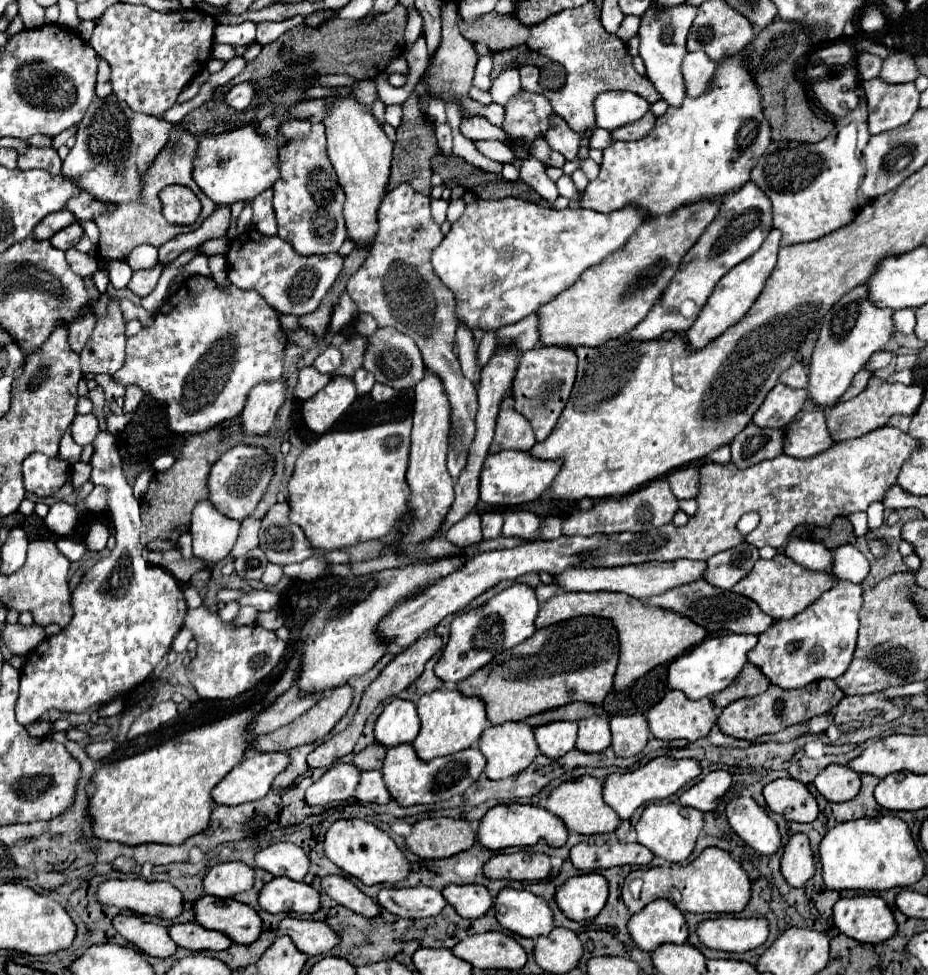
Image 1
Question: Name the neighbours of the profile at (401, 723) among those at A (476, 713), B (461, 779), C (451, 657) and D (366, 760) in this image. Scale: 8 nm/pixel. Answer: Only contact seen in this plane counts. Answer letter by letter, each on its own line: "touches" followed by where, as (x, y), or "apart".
A: touches (419, 722)
B: touches (398, 744)
C: apart
D: touches (381, 745)

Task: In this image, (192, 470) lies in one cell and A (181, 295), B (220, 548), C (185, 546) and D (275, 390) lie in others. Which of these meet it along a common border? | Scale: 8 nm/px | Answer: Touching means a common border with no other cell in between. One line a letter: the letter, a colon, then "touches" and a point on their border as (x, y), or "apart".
A: touches (213, 427)
B: touches (192, 512)
C: touches (179, 537)
D: touches (240, 427)

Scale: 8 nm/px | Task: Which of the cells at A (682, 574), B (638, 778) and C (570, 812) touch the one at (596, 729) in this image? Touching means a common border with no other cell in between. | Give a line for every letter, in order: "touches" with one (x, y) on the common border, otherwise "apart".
A: apart
B: apart
C: apart

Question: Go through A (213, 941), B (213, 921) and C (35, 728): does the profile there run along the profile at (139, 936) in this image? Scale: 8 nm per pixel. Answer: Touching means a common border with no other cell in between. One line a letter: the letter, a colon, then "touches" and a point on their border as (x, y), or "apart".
A: touches (172, 938)
B: apart
C: apart

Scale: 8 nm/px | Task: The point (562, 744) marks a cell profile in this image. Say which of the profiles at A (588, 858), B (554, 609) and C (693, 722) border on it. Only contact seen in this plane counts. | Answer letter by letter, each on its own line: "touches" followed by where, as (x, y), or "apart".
A: apart
B: apart
C: apart

